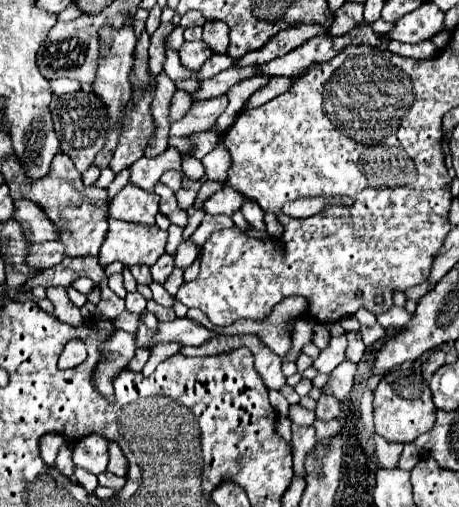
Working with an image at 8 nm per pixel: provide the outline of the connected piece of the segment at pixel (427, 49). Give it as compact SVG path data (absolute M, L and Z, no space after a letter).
M393 40L389 44L389 50L393 54L399 54L399 56L405 56L405 58L415 58L415 60L427 60L427 58L433 58L439 48L433 44L433 42L419 42L419 44L405 44L405 42L397 42Z

